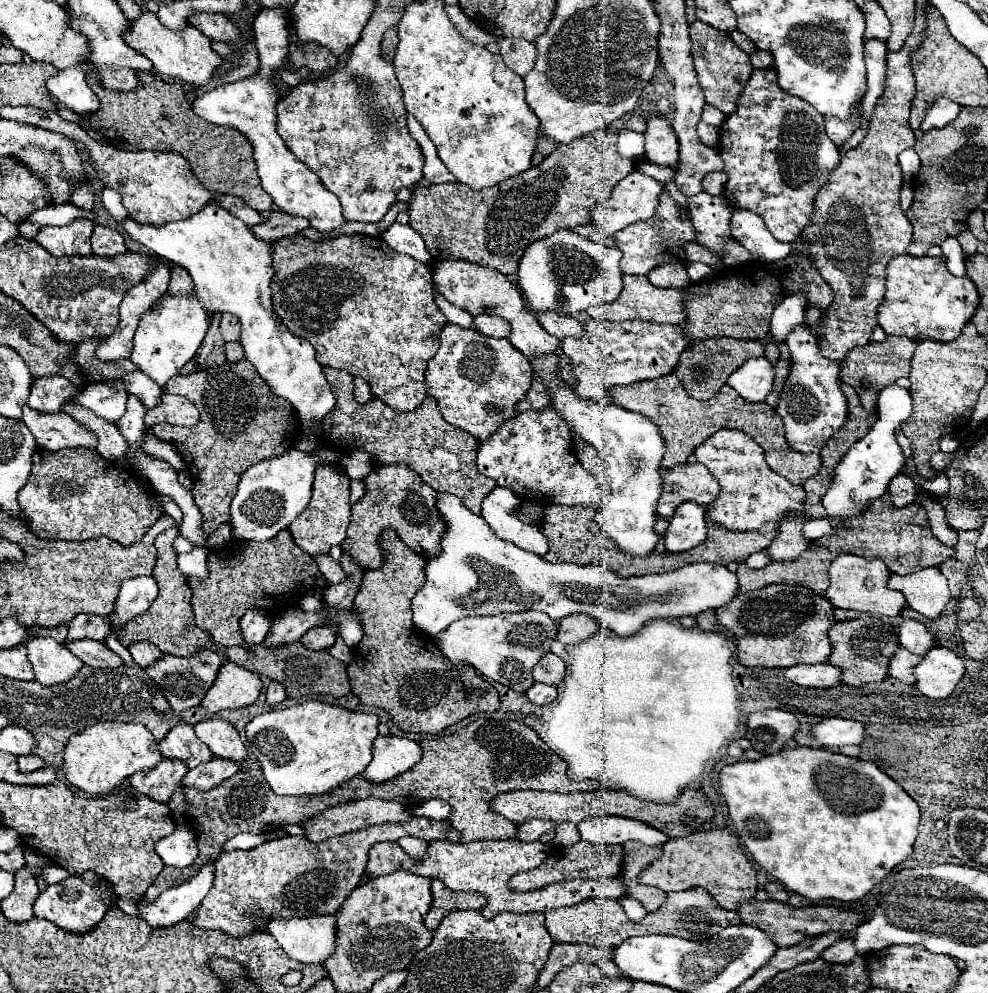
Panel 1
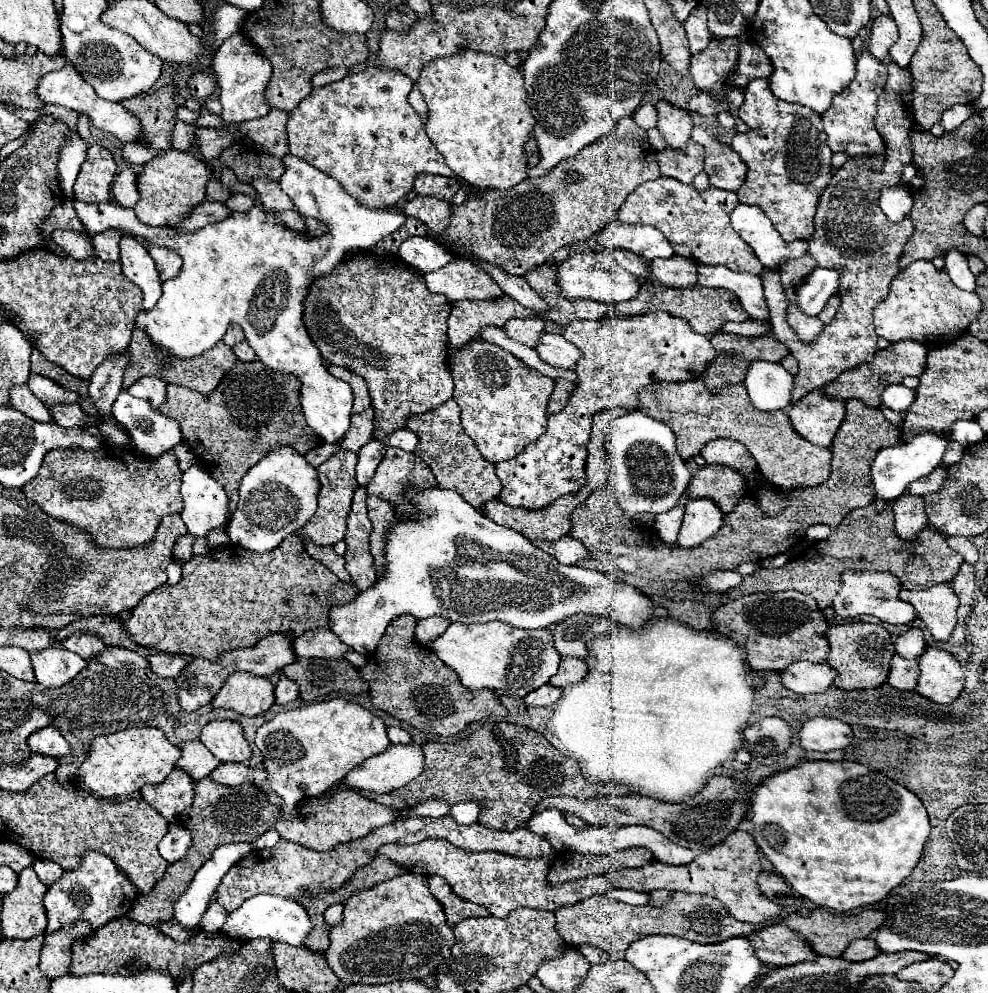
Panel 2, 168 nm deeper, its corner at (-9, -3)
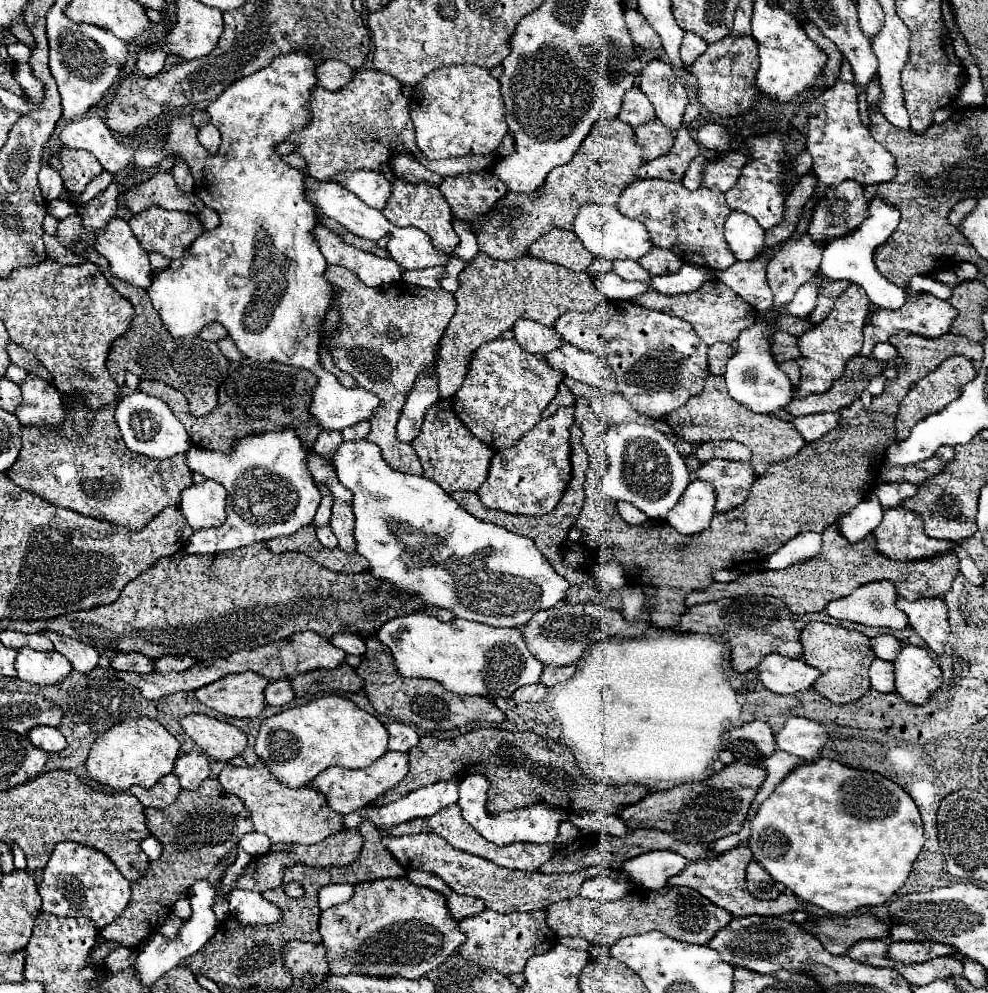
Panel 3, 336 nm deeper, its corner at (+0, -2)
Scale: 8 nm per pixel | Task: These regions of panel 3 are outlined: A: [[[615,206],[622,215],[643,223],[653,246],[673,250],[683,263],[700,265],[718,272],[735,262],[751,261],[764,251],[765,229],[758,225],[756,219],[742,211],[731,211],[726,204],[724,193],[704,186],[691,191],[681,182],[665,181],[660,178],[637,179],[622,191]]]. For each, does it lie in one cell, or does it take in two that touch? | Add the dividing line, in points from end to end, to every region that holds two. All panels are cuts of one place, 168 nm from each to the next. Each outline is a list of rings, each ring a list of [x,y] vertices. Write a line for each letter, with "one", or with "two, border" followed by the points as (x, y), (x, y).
A: two, border (731, 211), (724, 221), (724, 238), (736, 261)

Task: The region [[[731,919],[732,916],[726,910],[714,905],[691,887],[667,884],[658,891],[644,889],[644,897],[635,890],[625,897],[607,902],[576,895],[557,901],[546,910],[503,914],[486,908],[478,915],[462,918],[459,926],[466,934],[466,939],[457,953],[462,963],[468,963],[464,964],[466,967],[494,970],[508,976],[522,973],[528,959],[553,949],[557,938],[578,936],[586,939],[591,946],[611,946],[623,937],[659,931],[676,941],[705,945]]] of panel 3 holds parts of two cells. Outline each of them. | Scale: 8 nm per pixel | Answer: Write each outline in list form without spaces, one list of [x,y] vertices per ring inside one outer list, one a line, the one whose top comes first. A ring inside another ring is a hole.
[[[670,884],[658,891],[644,889],[644,897],[635,890],[625,897],[607,902],[576,895],[549,905],[545,912],[546,922],[557,938],[578,936],[586,939],[591,946],[611,946],[623,937],[649,931],[659,931],[676,941],[705,945],[733,919],[726,910],[714,905],[691,887]]]
[[[483,909],[478,915],[460,920],[459,926],[466,934],[466,939],[457,953],[462,963],[468,963],[464,964],[466,967],[494,970],[505,976],[522,973],[528,959],[550,951],[557,944],[557,935],[550,929],[546,919],[545,909],[507,914]]]

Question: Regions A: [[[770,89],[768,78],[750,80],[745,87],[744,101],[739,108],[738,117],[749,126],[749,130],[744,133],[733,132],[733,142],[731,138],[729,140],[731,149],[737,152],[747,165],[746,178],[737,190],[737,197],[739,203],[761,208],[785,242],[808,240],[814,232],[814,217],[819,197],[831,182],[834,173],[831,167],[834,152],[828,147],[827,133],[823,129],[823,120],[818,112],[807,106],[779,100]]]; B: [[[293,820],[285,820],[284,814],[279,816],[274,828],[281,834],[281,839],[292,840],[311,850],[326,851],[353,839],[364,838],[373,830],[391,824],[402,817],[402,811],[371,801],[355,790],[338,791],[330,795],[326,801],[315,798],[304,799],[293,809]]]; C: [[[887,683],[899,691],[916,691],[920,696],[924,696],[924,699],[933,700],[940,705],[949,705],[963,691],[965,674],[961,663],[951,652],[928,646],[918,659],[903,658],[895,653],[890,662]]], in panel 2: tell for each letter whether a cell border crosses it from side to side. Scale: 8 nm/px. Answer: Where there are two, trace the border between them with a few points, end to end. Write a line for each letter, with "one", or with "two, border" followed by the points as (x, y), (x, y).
A: one
B: one
C: two, border (918, 659), (918, 675), (916, 690)

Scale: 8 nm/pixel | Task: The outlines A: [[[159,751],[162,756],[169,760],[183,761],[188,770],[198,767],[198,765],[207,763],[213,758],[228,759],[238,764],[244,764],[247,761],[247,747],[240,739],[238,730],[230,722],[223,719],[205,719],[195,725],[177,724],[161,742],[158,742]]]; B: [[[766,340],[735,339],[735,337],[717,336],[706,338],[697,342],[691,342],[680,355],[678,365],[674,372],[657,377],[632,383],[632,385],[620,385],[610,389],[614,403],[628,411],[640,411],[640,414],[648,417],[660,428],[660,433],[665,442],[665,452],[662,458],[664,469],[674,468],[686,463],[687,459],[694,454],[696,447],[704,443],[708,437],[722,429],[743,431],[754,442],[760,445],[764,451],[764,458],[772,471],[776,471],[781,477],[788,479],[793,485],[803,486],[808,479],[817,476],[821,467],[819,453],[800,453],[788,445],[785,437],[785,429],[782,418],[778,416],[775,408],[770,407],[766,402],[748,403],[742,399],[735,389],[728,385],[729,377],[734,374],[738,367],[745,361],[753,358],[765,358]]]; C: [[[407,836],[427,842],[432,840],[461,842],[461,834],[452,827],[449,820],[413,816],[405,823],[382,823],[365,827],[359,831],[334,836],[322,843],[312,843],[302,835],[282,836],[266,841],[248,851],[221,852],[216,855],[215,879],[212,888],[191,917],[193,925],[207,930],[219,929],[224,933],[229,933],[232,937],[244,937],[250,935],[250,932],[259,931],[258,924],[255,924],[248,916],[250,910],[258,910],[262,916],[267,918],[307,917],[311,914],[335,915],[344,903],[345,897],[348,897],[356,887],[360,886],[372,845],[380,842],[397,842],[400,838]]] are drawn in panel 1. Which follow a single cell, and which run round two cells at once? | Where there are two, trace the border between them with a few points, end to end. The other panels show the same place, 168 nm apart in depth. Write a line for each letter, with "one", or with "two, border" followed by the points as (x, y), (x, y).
A: two, border (193, 725), (193, 731), (214, 757)
B: two, border (674, 372), (673, 374), (681, 385), (692, 396), (702, 400), (708, 400), (726, 384)
C: one

